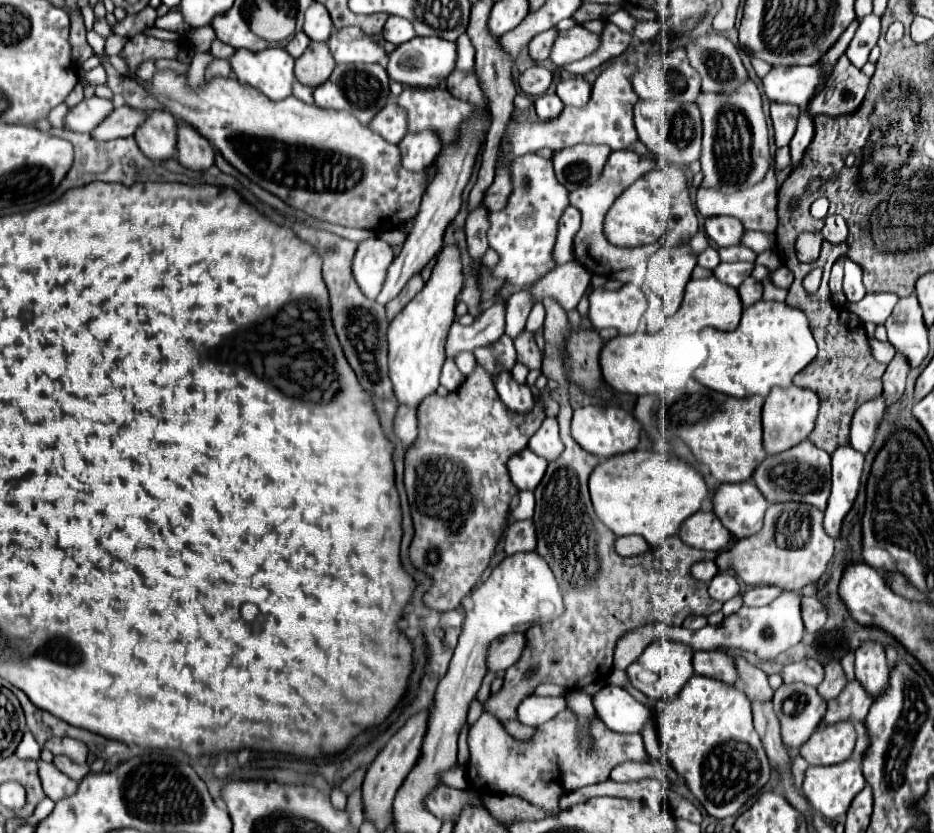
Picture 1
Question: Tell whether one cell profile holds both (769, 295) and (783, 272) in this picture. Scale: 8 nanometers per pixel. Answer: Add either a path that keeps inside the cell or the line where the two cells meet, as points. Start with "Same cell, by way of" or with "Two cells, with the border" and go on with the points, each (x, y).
Two cells, with the border (771, 274), (771, 278), (773, 279), (774, 285), (777, 285), (782, 289), (788, 290)

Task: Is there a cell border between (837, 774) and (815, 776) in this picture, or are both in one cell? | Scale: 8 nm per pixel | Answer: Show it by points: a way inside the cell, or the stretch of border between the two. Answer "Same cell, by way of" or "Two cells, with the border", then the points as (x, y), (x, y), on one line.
Same cell, by way of (826, 776)

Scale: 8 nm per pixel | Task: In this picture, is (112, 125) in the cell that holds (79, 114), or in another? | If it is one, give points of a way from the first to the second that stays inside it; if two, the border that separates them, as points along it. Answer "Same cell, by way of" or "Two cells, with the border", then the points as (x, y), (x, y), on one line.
Two cells, with the border (89, 134), (90, 131), (94, 129), (94, 127), (97, 127), (100, 123), (102, 123), (102, 121), (115, 109), (116, 104)

